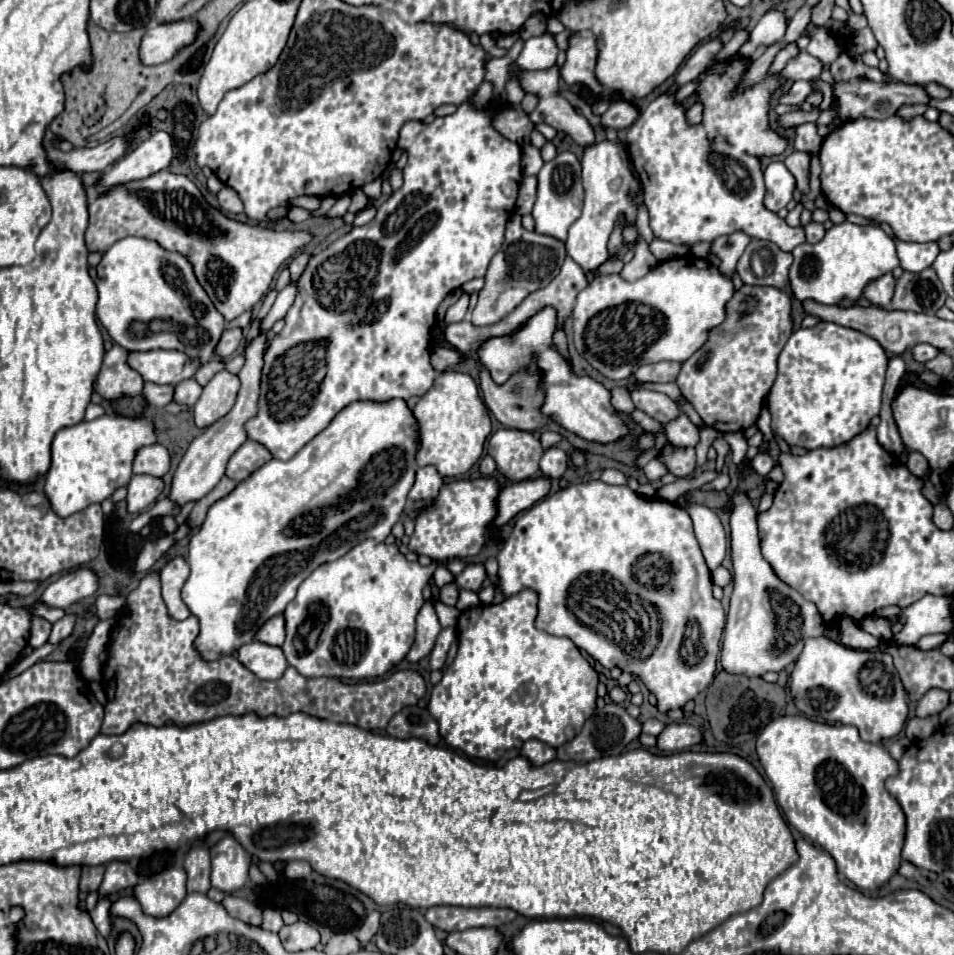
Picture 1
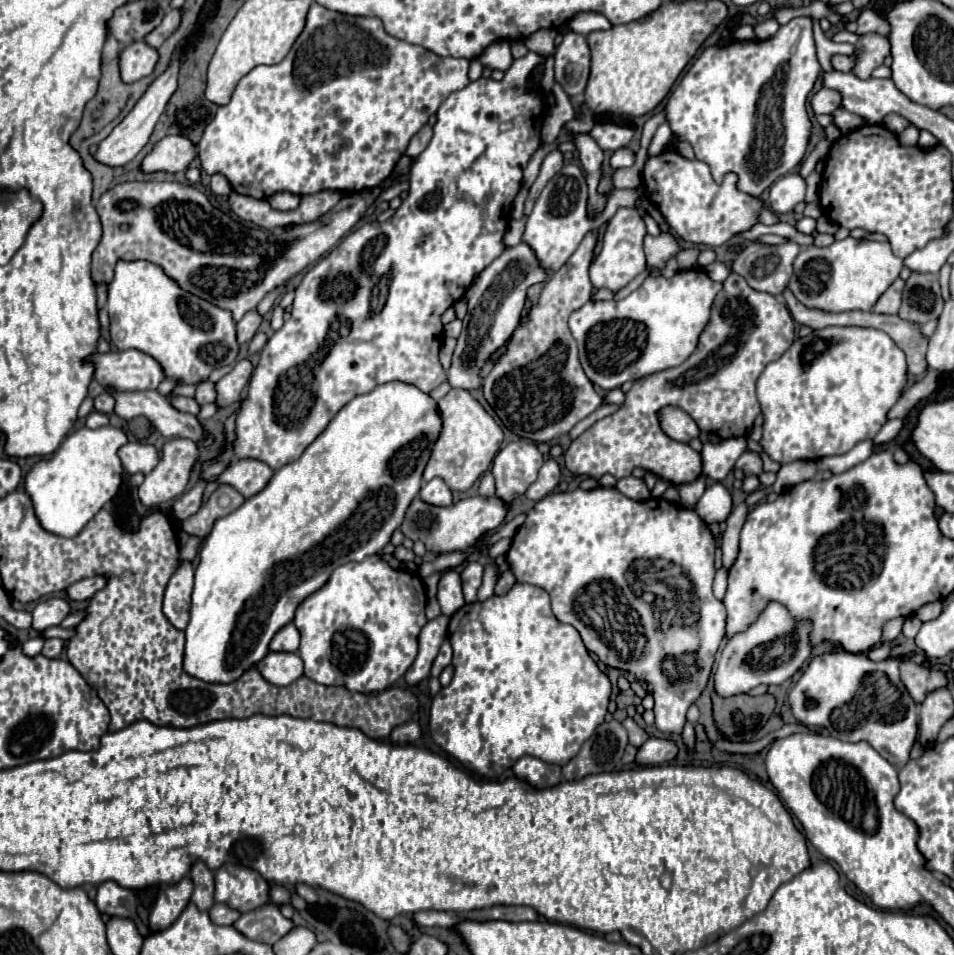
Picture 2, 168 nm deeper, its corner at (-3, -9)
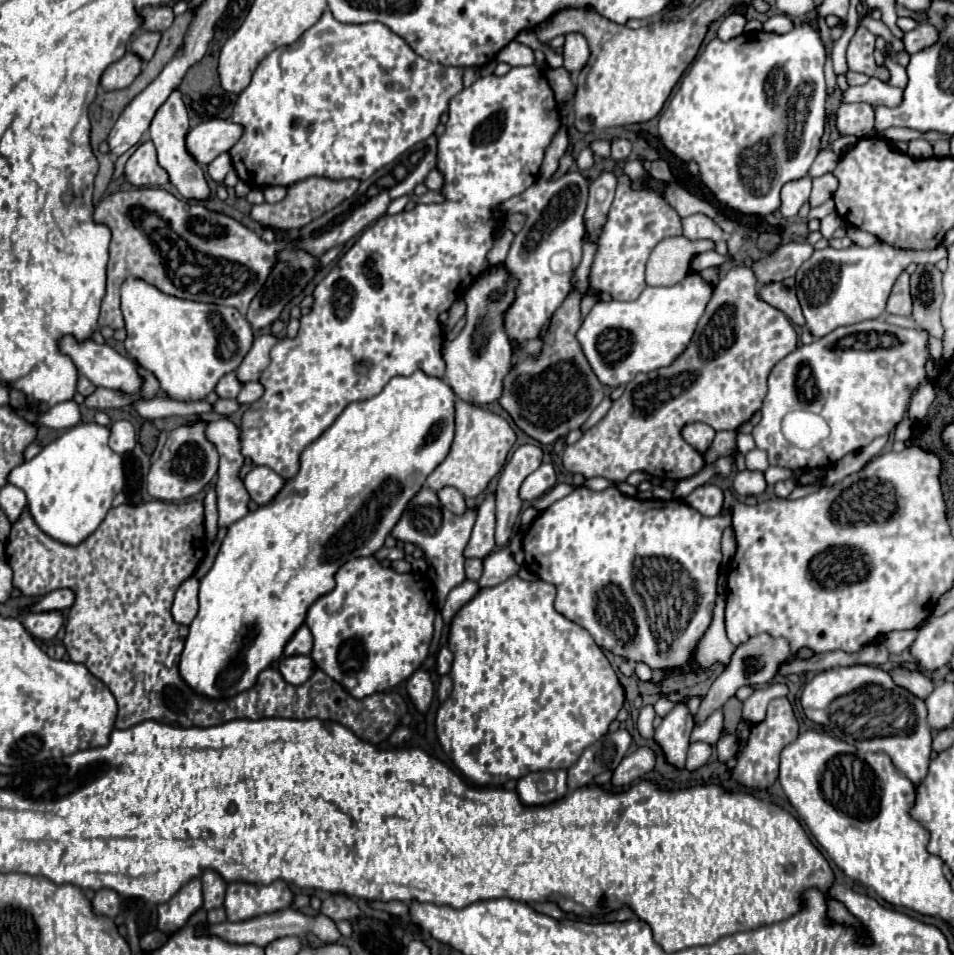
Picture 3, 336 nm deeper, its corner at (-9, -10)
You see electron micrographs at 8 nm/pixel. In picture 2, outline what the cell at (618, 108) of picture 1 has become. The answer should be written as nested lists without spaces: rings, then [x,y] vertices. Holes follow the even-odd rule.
[[[600,123],[600,125],[594,125],[588,135],[600,145],[600,149],[618,151],[630,143],[632,129],[614,125],[614,123]]]

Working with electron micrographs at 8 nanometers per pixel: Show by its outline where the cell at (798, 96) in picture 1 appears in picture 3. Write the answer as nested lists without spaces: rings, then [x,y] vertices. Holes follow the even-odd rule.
[[[870,78],[864,86],[850,86],[842,92],[842,102],[868,102],[870,106],[898,106],[902,102],[902,88],[894,88],[878,78]]]

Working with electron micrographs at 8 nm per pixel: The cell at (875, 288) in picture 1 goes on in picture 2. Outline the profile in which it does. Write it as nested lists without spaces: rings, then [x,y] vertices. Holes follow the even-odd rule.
[[[896,279],[886,293],[878,299],[878,303],[874,305],[876,313],[888,313],[888,315],[896,315],[900,309],[900,299],[902,299],[902,289],[904,289],[904,281]]]

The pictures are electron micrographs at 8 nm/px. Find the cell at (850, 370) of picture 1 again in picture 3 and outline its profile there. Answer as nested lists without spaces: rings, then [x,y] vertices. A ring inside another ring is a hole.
[[[864,320],[814,338],[812,344],[798,346],[768,376],[762,420],[752,430],[756,448],[768,452],[770,466],[828,468],[848,452],[856,452],[874,438],[890,434],[906,416],[910,394],[926,378],[926,340],[926,330],[906,330],[882,320]],[[796,410],[822,416],[830,426],[828,438],[810,450],[790,444],[782,434],[782,420],[788,412]]]

